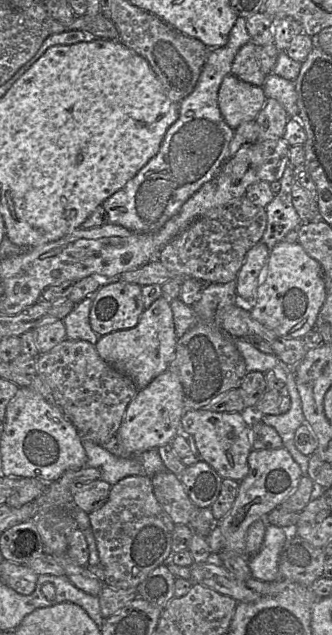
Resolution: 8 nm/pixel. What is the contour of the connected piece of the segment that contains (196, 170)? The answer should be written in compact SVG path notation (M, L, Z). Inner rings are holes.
M240 16L237 18L225 46L209 49L196 86L179 103L179 116L168 128L158 153L122 189L103 202L110 223L135 233L160 230L203 184L216 176L227 161L235 130L220 113L218 91L223 78L231 73L237 52L251 41L246 19Z

